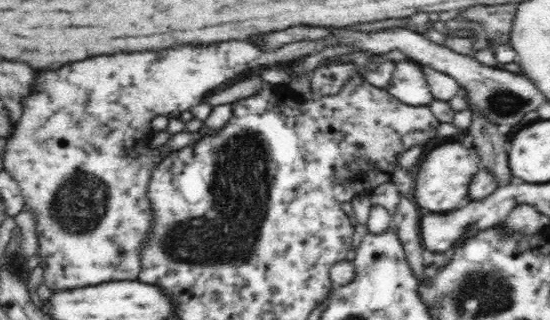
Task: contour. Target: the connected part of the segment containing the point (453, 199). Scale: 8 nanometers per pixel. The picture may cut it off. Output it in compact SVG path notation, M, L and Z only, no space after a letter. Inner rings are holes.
M448 141L427 153L425 161L415 167L416 185L413 199L419 208L427 209L432 214L457 210L459 203L468 197L469 185L478 173L480 155L474 147L465 148L461 142Z

